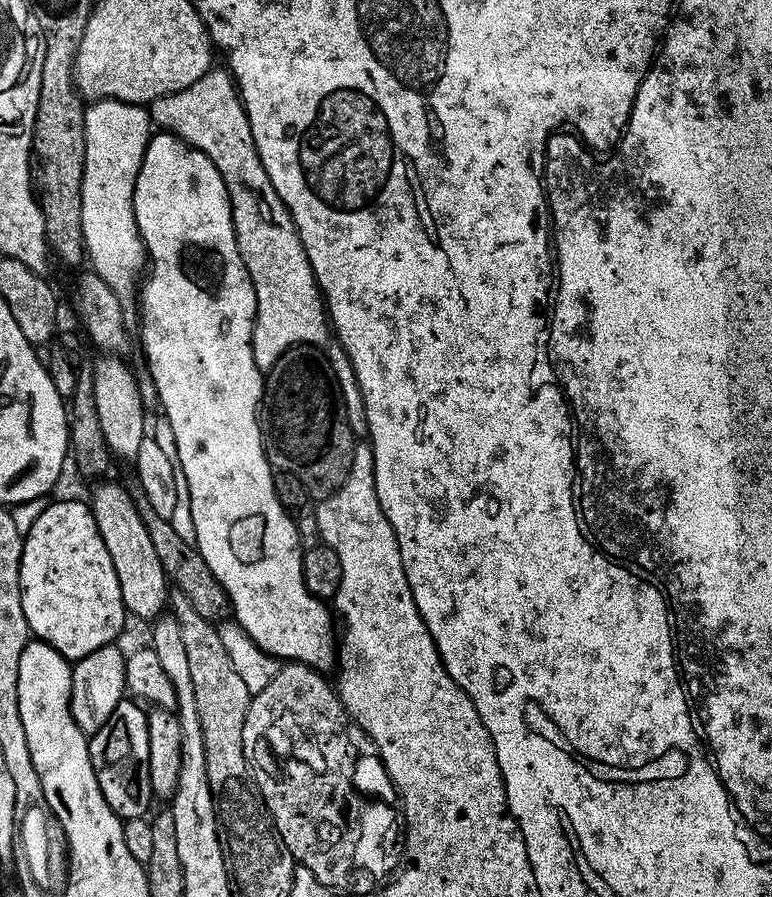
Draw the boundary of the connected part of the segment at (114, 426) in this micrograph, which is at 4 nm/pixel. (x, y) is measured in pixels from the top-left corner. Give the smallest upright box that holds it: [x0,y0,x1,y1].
[91,354,146,461]

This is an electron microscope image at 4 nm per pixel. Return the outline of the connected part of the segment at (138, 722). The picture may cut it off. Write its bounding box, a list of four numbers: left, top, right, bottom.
[88,699,154,821]

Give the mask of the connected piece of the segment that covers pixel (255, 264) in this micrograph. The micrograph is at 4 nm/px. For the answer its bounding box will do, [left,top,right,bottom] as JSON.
[150,67,330,370]

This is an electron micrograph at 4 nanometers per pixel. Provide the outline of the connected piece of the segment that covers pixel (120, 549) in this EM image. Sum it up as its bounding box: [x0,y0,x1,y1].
[90,482,170,621]

